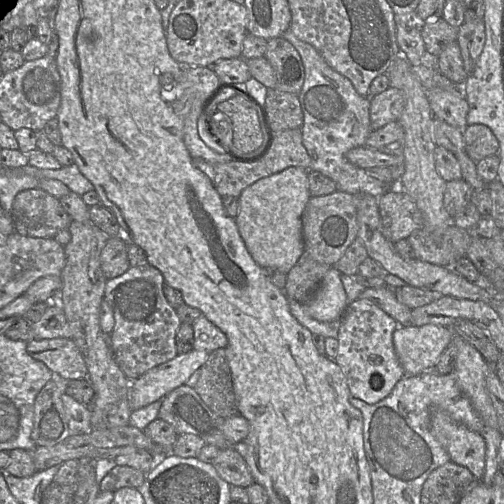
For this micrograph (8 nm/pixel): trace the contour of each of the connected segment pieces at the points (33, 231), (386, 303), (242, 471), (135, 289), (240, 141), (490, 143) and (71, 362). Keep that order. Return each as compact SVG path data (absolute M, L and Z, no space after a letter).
M39 188L17 194L10 217L16 233L32 238L54 238L72 221L60 200Z
M385 286L382 288L365 288L359 299L370 301L389 316L396 320L398 326L411 326L412 310L398 301L395 289Z
M235 447L220 450L213 466L218 475L231 486L247 488L254 483L244 458Z
M150 264L130 266L123 275L106 281L104 299L112 308L115 319L114 329L109 335L110 345L116 363L130 381L178 355L175 338L181 321L166 299L164 284L162 273Z
M234 96L217 106L217 111L211 116L214 120L214 125L217 123L217 118L220 121L221 117L224 117L230 123L232 130L231 149L229 153L231 152L241 157L250 157L260 153L266 145L267 137L259 111L253 104L244 97Z
M480 124L468 125L463 130L465 152L474 162L495 156L499 152L499 143L492 131Z
M32 338L27 342L27 351L43 362L54 374L67 380L87 378L85 360L71 338Z

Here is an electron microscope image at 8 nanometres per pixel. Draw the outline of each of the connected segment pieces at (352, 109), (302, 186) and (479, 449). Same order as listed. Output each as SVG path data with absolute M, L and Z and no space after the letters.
M290 29L285 31L281 37L288 40L298 51L305 69L305 80L298 98L304 115L304 122L301 127L302 143L311 158L311 170L318 171L334 180L337 191L352 195L367 193L380 197L392 187L397 187L397 183L384 184L380 180L369 176L365 169L351 164L346 158L346 153L352 148L365 146L366 140L372 132L370 97L360 95L348 78L335 71L312 45L298 39Z
M290 167L262 178L247 187L239 196L240 209L235 218L240 236L253 260L262 268L273 268L287 274L305 252L303 240L303 212L310 199L308 171Z
M441 409L432 411L430 428L435 438L449 453L451 461L466 467L477 480L482 480L486 467L486 443L482 434L457 423Z

